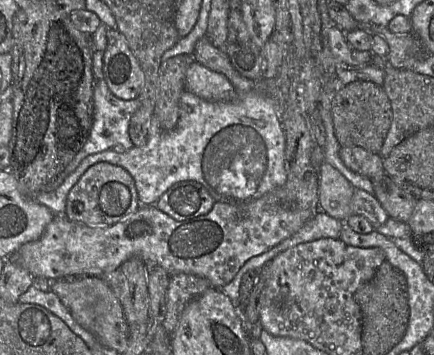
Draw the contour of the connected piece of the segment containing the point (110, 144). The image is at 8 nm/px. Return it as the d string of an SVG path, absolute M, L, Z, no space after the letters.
M104 79L97 80L94 83L93 125L86 143L68 165L68 173L72 174L79 166L81 161L89 155L106 150L124 152L125 150L133 148L134 145L129 137L128 130L129 122L132 115L135 113L134 109L136 109L136 106L140 106L140 101L135 101L135 99L119 99L112 94Z

